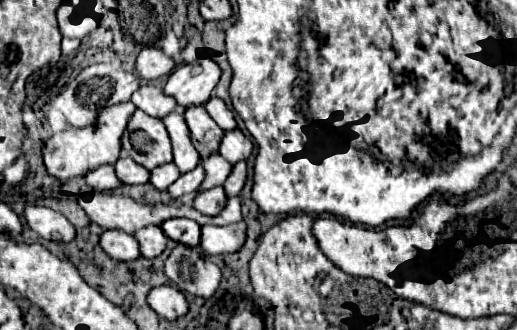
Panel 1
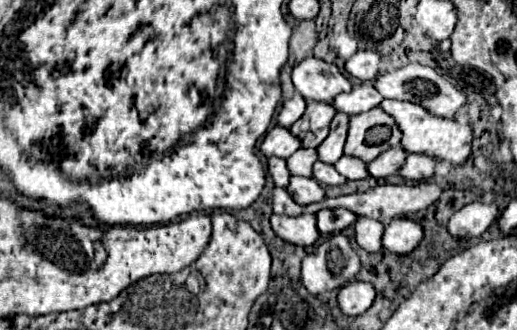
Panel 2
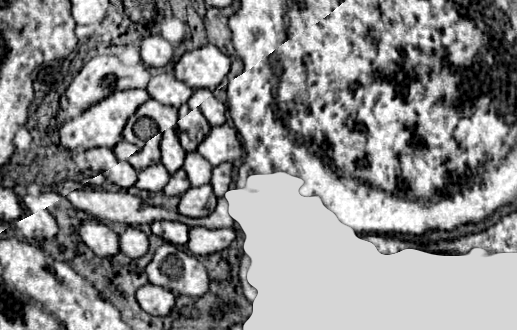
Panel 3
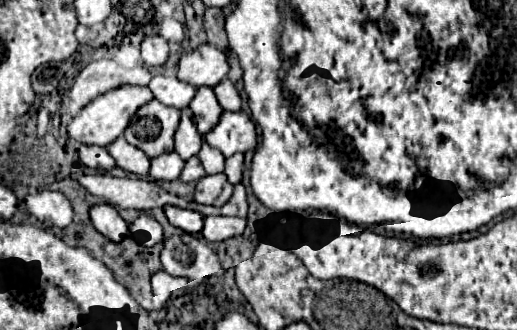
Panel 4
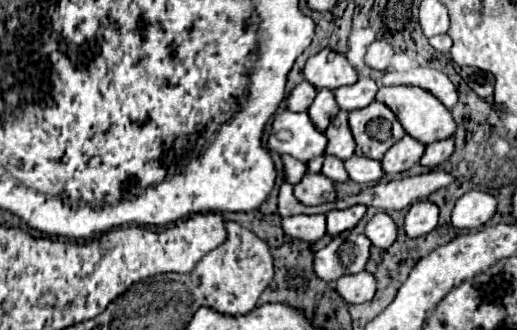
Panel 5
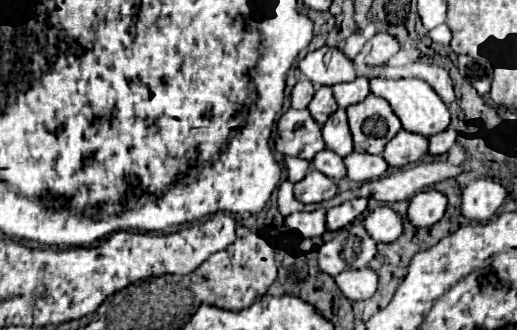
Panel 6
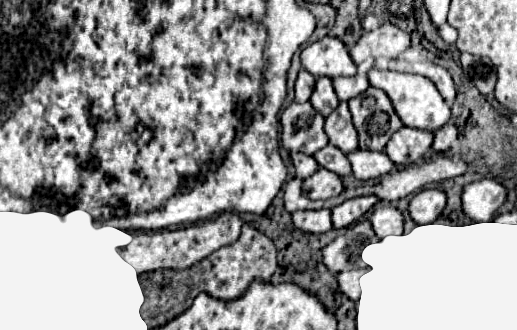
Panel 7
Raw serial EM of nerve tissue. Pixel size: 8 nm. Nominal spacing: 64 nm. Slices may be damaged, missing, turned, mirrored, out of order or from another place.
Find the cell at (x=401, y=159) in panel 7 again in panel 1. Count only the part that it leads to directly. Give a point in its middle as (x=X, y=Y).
(x=127, y=171)

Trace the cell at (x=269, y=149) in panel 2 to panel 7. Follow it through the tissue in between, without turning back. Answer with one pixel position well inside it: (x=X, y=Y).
(x=303, y=129)

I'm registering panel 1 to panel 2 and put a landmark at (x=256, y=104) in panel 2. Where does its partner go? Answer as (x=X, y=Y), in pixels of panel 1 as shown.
(x=254, y=101)

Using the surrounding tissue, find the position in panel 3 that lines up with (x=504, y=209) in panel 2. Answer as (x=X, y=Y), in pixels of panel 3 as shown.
(x=20, y=203)

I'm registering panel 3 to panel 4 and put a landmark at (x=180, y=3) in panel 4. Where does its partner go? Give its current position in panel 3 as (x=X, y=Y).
(x=179, y=0)

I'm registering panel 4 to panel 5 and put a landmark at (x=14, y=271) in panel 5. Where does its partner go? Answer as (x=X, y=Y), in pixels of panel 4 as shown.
(x=497, y=270)

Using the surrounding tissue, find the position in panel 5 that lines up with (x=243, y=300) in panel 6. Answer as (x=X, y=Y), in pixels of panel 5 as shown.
(x=240, y=297)

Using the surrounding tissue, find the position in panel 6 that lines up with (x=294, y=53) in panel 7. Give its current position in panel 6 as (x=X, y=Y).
(x=296, y=58)

